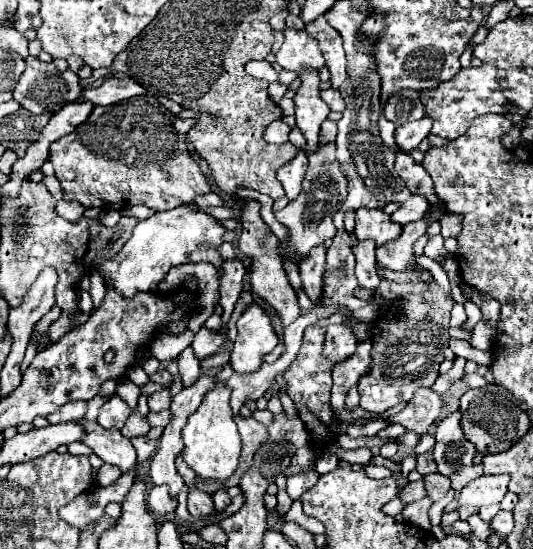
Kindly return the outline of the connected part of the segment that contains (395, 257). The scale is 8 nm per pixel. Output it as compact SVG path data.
M434 204L430 208L430 216L420 218L420 220L416 220L412 224L406 224L402 228L400 238L396 238L396 242L390 242L388 246L380 246L376 250L376 260L384 268L390 268L390 270L396 270L396 272L406 272L406 270L416 270L416 268L424 270L416 262L416 254L414 254L412 246L420 238L420 234L426 232L428 224L434 222L434 220L440 220L442 216L444 216L444 208L440 204Z

